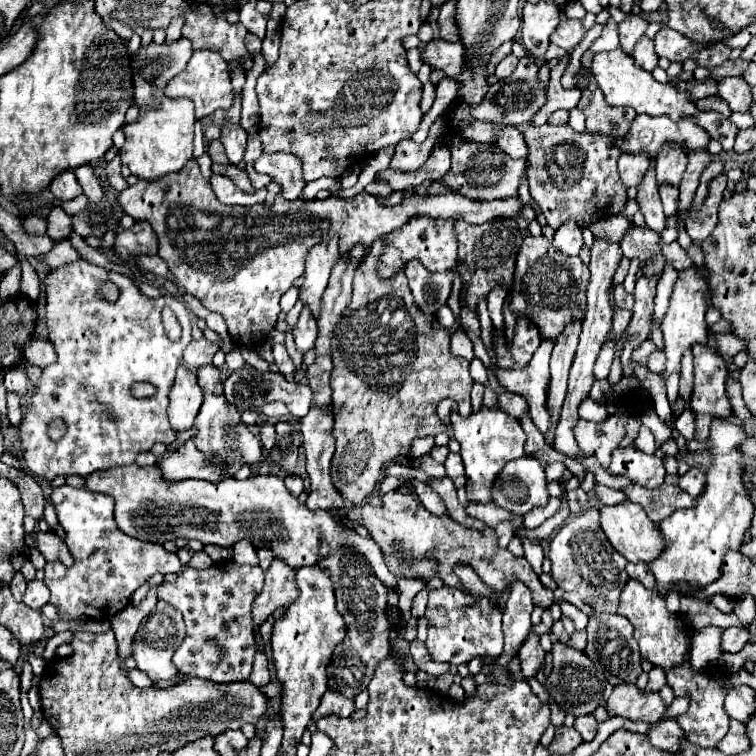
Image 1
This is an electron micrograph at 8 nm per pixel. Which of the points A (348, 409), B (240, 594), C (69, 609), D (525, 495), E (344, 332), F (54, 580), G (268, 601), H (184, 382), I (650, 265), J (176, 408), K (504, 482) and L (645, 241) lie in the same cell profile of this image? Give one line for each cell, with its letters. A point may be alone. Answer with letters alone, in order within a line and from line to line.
A E
B
C F
D K
G
H J
I L

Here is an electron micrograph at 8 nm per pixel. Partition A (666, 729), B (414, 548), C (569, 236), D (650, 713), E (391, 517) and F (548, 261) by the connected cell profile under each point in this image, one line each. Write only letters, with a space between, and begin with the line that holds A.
A
B E
C
D
F

